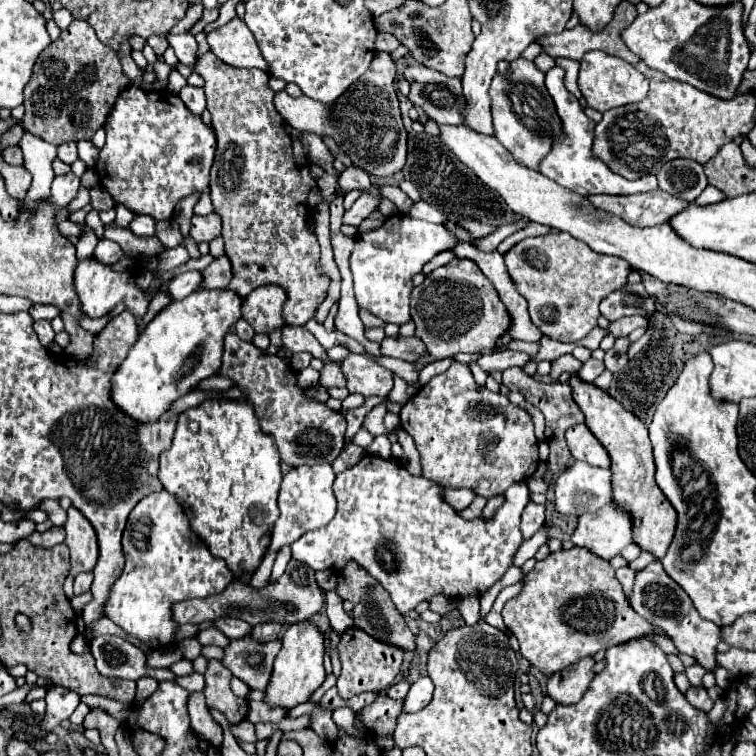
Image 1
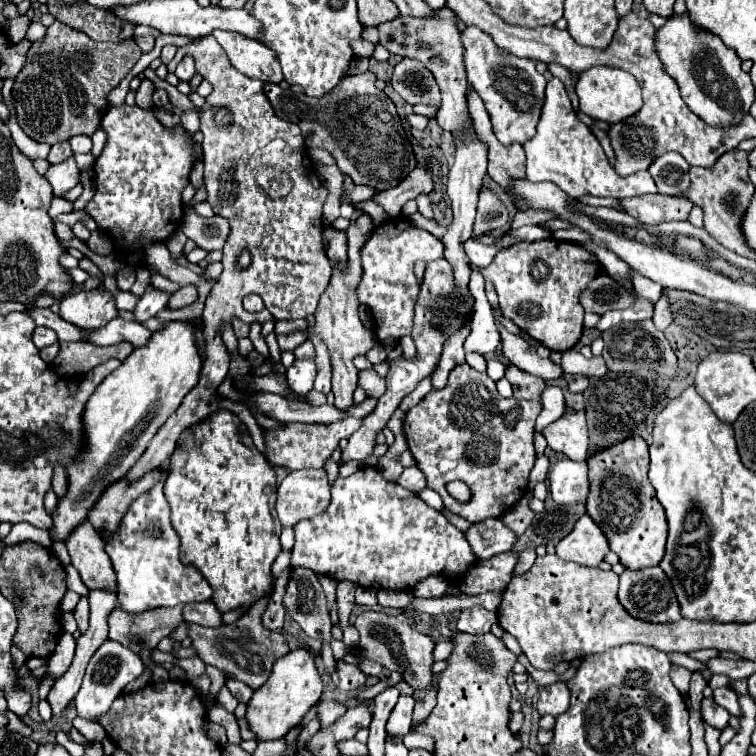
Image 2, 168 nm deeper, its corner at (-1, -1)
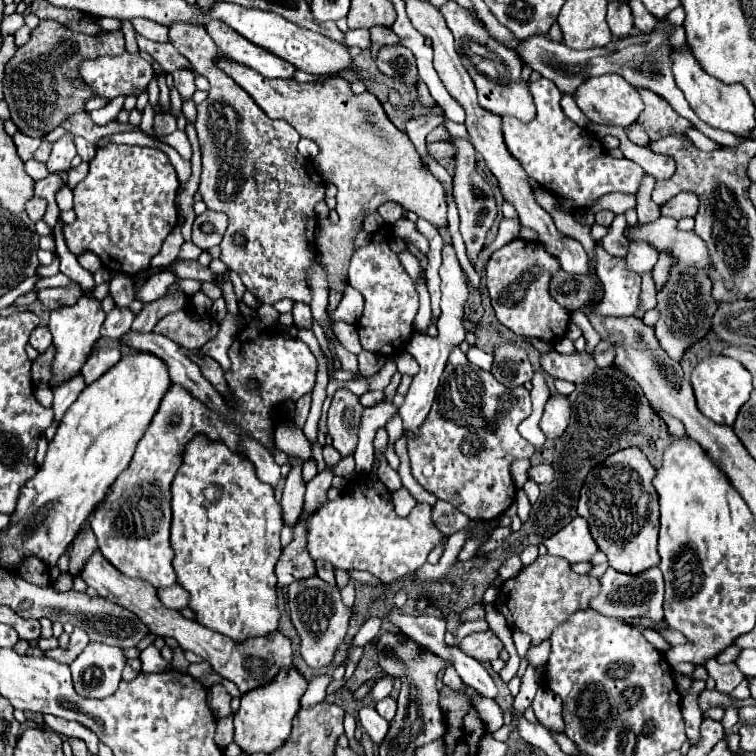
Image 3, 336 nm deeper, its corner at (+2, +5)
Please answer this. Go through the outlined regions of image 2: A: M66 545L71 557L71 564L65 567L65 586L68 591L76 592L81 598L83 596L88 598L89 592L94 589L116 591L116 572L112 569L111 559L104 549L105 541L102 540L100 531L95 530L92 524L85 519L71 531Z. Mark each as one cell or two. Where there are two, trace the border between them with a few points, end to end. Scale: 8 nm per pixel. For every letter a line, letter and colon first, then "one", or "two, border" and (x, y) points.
A: two, border (71, 563), (79, 574), (82, 583), (89, 591)

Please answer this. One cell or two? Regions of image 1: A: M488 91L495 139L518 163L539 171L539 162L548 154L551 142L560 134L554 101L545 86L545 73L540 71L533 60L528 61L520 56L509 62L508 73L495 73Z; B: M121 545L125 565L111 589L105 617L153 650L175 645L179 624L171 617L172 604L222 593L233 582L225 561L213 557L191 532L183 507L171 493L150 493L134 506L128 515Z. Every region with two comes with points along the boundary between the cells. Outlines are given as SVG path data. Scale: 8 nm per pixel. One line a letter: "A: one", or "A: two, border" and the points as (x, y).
A: one
B: one

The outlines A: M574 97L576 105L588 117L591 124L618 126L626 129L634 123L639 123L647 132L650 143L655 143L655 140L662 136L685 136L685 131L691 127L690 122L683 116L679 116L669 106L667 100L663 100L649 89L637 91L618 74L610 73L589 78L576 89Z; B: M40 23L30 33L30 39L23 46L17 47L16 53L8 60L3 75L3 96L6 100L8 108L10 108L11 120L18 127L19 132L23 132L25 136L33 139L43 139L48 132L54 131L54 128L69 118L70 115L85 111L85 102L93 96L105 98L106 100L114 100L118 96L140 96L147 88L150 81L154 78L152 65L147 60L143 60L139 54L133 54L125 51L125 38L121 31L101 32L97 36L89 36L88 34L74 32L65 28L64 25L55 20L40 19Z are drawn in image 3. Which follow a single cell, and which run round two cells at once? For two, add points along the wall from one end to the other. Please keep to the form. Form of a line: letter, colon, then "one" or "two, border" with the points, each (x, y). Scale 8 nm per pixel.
A: two, border (639, 91), (639, 97), (644, 107), (637, 118), (637, 122)
B: two, border (124, 51), (117, 55), (86, 58), (79, 65), (79, 79), (93, 95)

